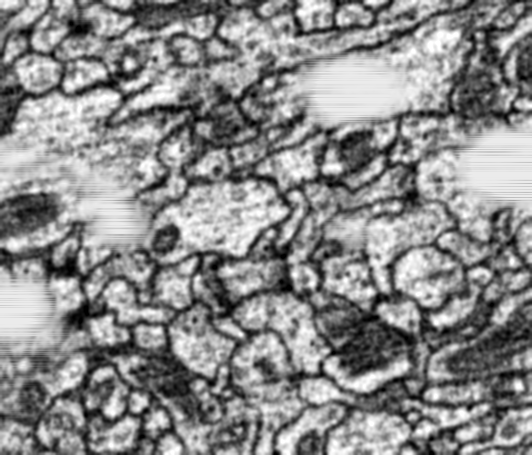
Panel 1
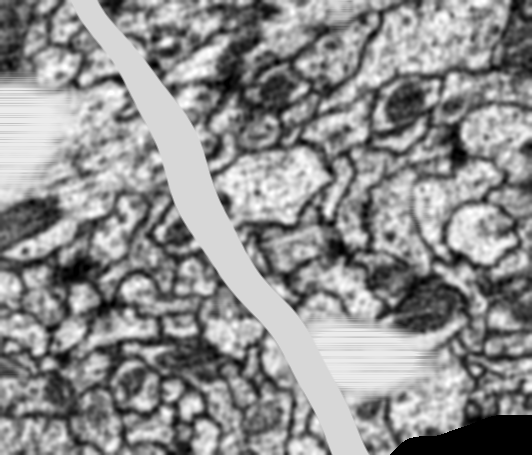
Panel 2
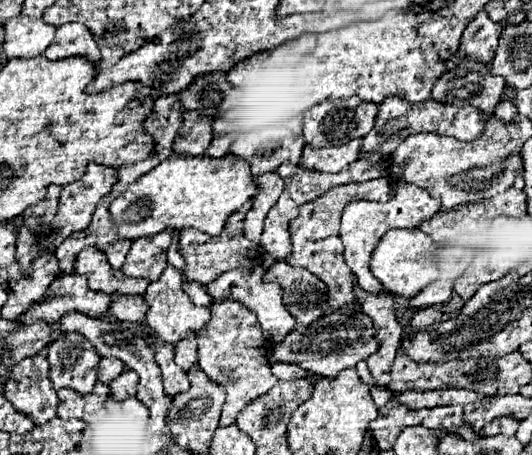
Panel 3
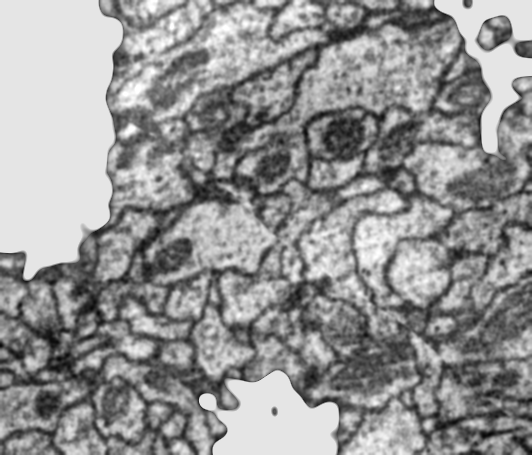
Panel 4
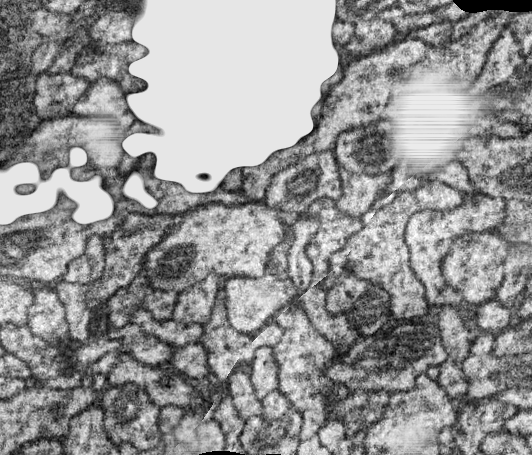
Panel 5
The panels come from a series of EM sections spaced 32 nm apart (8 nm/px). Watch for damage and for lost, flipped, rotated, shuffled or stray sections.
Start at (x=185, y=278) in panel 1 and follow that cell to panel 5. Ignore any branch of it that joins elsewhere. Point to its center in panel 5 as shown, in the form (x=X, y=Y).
(x=194, y=307)

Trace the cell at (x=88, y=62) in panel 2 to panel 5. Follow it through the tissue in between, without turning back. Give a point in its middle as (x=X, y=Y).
(x=106, y=99)

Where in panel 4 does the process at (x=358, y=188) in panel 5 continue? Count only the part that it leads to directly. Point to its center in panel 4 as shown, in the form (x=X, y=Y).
(x=326, y=176)

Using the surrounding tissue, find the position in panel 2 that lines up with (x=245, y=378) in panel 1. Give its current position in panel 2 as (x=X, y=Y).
(x=276, y=359)

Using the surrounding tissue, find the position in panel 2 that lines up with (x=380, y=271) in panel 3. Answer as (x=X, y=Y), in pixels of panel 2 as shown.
(x=459, y=246)

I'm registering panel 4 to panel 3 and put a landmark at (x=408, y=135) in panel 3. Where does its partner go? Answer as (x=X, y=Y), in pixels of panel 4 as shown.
(x=413, y=144)

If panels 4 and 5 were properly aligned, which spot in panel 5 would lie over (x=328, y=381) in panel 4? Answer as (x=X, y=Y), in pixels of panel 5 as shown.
(x=355, y=359)

